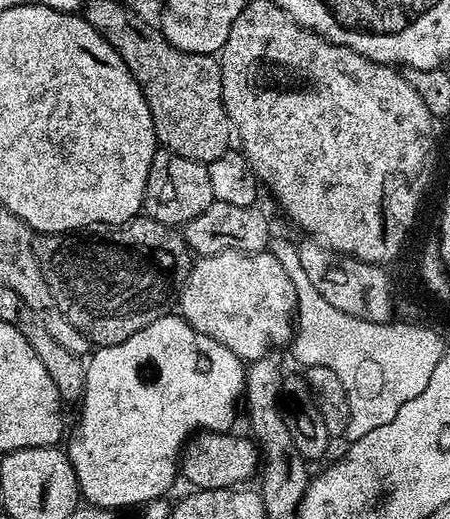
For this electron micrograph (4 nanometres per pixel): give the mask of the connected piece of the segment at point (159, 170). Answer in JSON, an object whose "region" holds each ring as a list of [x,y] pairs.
{"region":[[[159,150],[151,158],[151,170],[147,170],[144,215],[155,222],[184,226],[199,218],[199,214],[203,214],[203,210],[207,210],[207,206],[211,206],[213,202],[211,178],[206,165],[164,150]]]}

